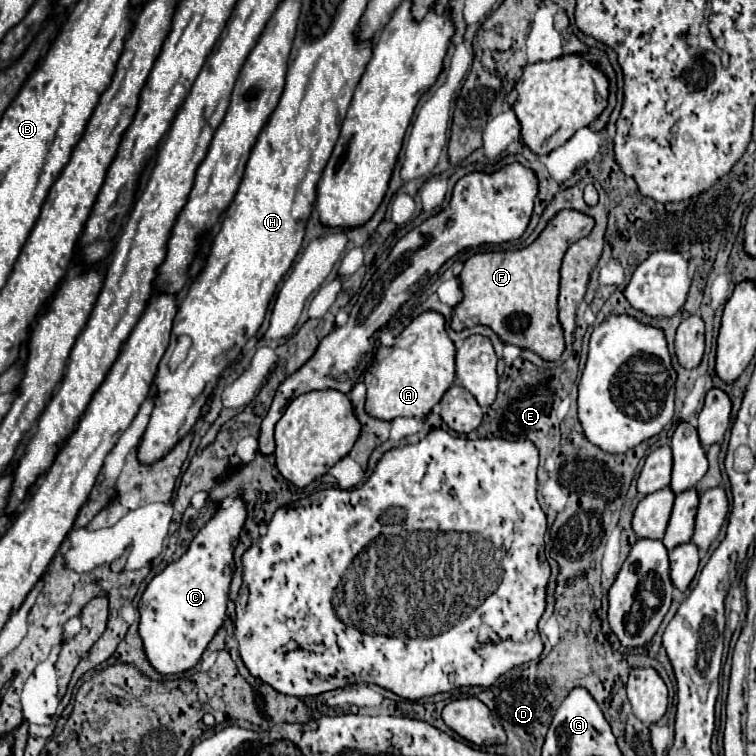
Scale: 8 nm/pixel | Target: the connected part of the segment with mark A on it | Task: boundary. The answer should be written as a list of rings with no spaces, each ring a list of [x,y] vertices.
[[[435,311],[421,313],[419,317],[415,317],[409,323],[405,333],[411,333],[415,337],[415,341],[407,349],[403,349],[403,347],[393,349],[391,355],[387,355],[381,361],[375,361],[365,373],[365,381],[363,381],[367,387],[365,411],[371,417],[377,417],[383,421],[393,421],[395,417],[423,417],[423,415],[427,415],[441,401],[441,397],[449,389],[449,385],[455,381],[455,345],[447,337],[445,319],[441,313],[435,313]]]

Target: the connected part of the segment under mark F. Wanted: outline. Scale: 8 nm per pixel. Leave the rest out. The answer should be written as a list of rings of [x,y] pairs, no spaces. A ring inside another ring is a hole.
[[[565,209],[559,211],[525,249],[471,255],[459,273],[463,299],[453,309],[451,329],[463,331],[473,325],[487,325],[503,343],[529,349],[545,361],[557,361],[565,349],[563,329],[557,321],[561,259],[571,243],[591,233],[593,225],[595,221],[591,217]]]

